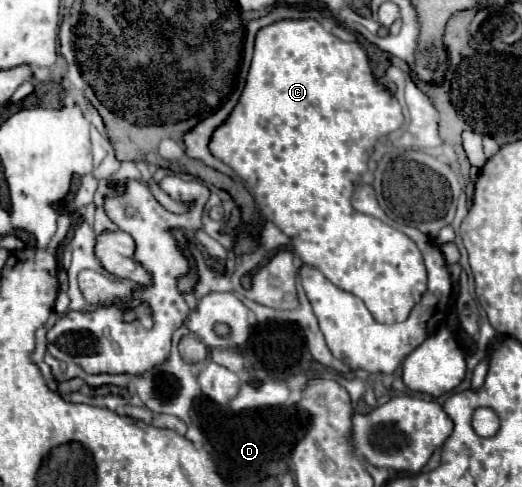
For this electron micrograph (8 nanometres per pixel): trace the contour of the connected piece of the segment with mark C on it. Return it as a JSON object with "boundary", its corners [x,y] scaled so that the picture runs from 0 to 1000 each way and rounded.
{"boundary":[[[590,37],[590,41],[540,41],[529,49],[513,51],[498,60],[490,74],[490,103],[487,103],[483,119],[483,136],[475,148],[475,164],[467,177],[467,189],[460,197],[460,209],[452,214],[448,230],[441,234],[441,242],[410,271],[406,292],[402,292],[402,308],[410,320],[425,324],[464,370],[471,370],[479,378],[479,390],[487,398],[487,411],[494,419],[498,439],[525,456],[556,493],[563,505],[563,522],[579,534],[579,542],[602,546],[609,550],[636,583],[644,583],[648,591],[682,604],[701,632],[713,641],[720,661],[732,665],[759,665],[759,661],[774,661],[785,645],[785,637],[805,620],[812,595],[816,595],[816,550],[812,550],[812,534],[808,522],[801,513],[801,505],[793,501],[793,493],[785,493],[778,480],[770,480],[766,472],[736,460],[732,452],[716,448],[716,444],[701,444],[693,435],[682,435],[670,419],[670,402],[678,394],[678,374],[686,374],[690,357],[701,353],[701,337],[705,324],[713,316],[713,304],[720,296],[720,287],[728,279],[747,275],[751,267],[762,267],[774,251],[770,238],[770,222],[766,214],[747,197],[747,189],[739,181],[732,181],[709,144],[709,127],[701,107],[693,103],[693,94],[686,86],[655,86],[648,82],[640,70],[625,66],[605,41]]]}

